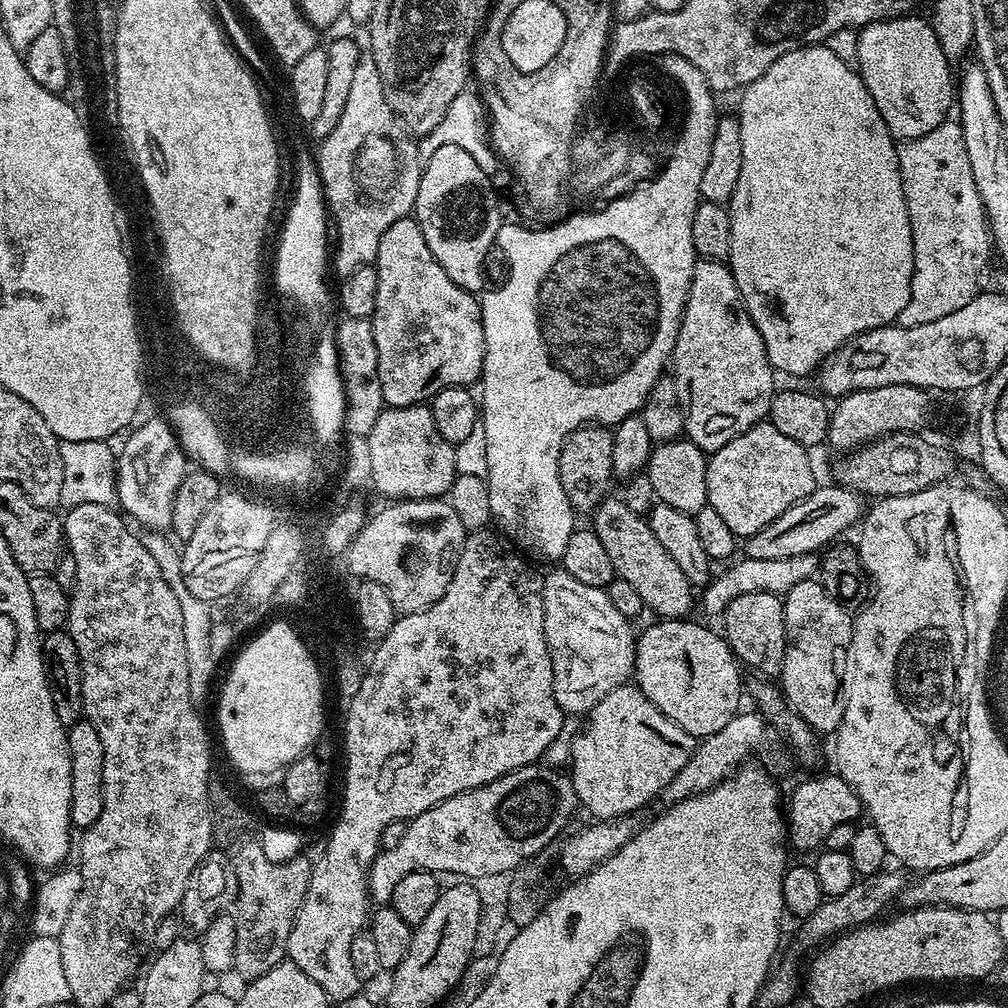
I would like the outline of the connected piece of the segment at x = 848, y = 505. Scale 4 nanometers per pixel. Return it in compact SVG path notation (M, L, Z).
M818 486L802 502L790 506L786 514L774 518L770 526L762 526L758 534L747 537L742 544L742 552L750 559L784 559L795 555L819 553L833 543L848 527L859 525L862 520L862 497L851 488Z

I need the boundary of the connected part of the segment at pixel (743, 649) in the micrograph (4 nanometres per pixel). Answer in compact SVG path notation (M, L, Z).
M748 593L740 594L726 606L722 621L722 635L728 642L728 647L732 649L737 661L745 669L753 668L753 673L764 678L779 677L780 667L784 661L784 651L786 650L786 626L784 625L784 601L779 595L774 593Z

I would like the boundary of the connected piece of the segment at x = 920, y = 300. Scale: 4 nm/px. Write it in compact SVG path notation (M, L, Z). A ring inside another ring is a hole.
M959 119L944 120L925 136L900 140L896 153L906 206L910 214L916 267L912 271L912 299L906 302L902 314L898 317L900 327L909 328L934 322L934 318L946 318L946 314L962 310L962 306L966 306L966 302L970 302L973 296L977 295L981 287L980 275L988 264L988 252L990 256L990 233L984 214L984 203L974 186L974 174L970 170L970 158L966 154L966 142Z

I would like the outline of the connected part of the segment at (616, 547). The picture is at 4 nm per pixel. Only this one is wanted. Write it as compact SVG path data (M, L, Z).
M605 498L591 513L590 527L592 531L598 534L598 542L602 542L602 547L606 550L606 554L610 558L610 562L614 566L616 576L630 582L632 589L641 598L643 607L649 612L657 612L657 617L665 620L678 620L689 615L688 612L692 608L692 592L694 585L686 578L686 574L682 574L682 570L678 567L678 562L674 562L674 558L670 558L670 554L666 554L666 549L662 547L658 538L654 538L654 530L650 530L647 519L641 513L630 510L630 506L626 506L623 498Z

